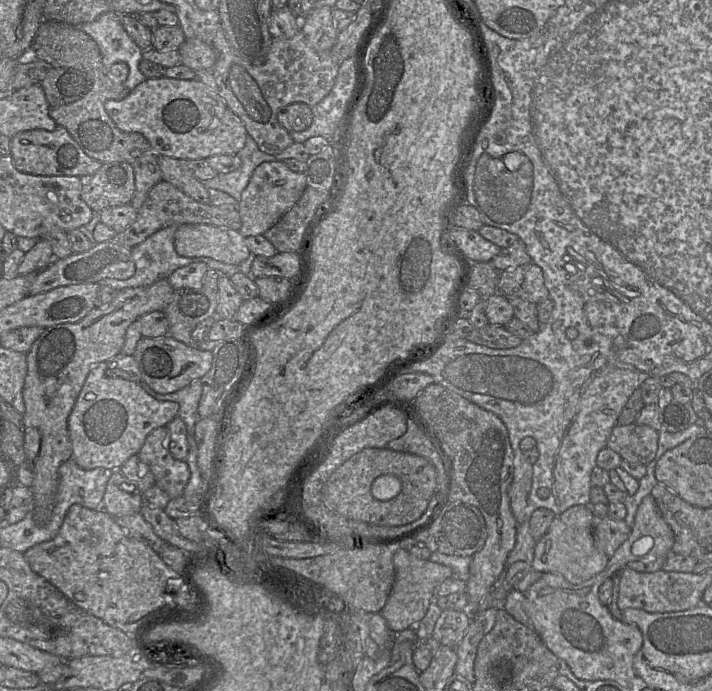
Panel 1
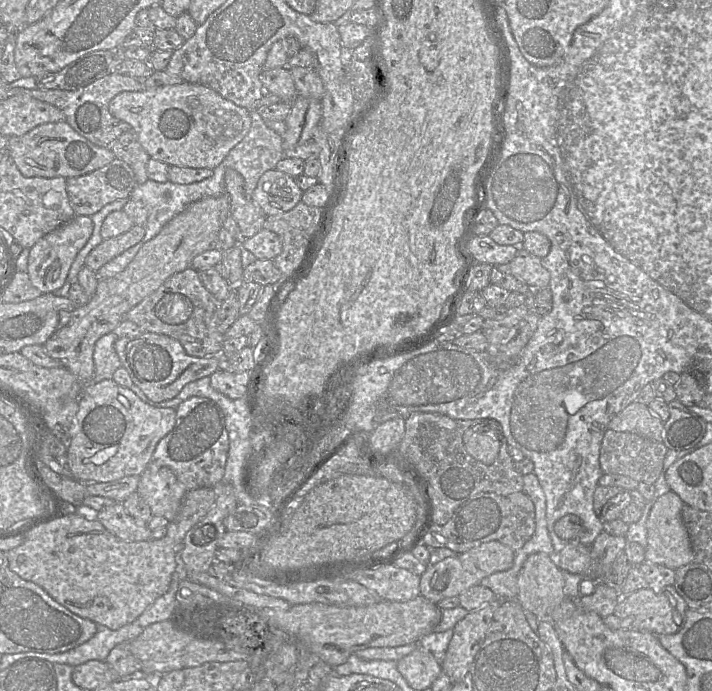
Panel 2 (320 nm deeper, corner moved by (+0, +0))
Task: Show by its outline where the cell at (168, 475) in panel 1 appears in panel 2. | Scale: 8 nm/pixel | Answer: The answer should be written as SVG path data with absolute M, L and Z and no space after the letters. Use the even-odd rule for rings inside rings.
M148 466L140 475L137 492L148 504L152 516L162 516L173 521L182 498L188 490L167 467L149 470Z

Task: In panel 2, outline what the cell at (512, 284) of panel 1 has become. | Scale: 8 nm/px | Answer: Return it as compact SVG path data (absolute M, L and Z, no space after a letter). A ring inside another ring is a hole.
M518 247L517 255L512 261L496 266L501 272L521 279L529 288L538 290L549 286L550 273L538 258Z

